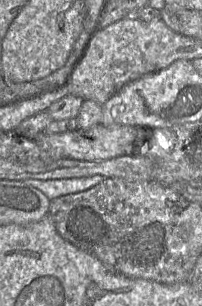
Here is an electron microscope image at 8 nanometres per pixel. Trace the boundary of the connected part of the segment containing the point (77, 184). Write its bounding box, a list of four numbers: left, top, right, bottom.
[27,175,105,200]

